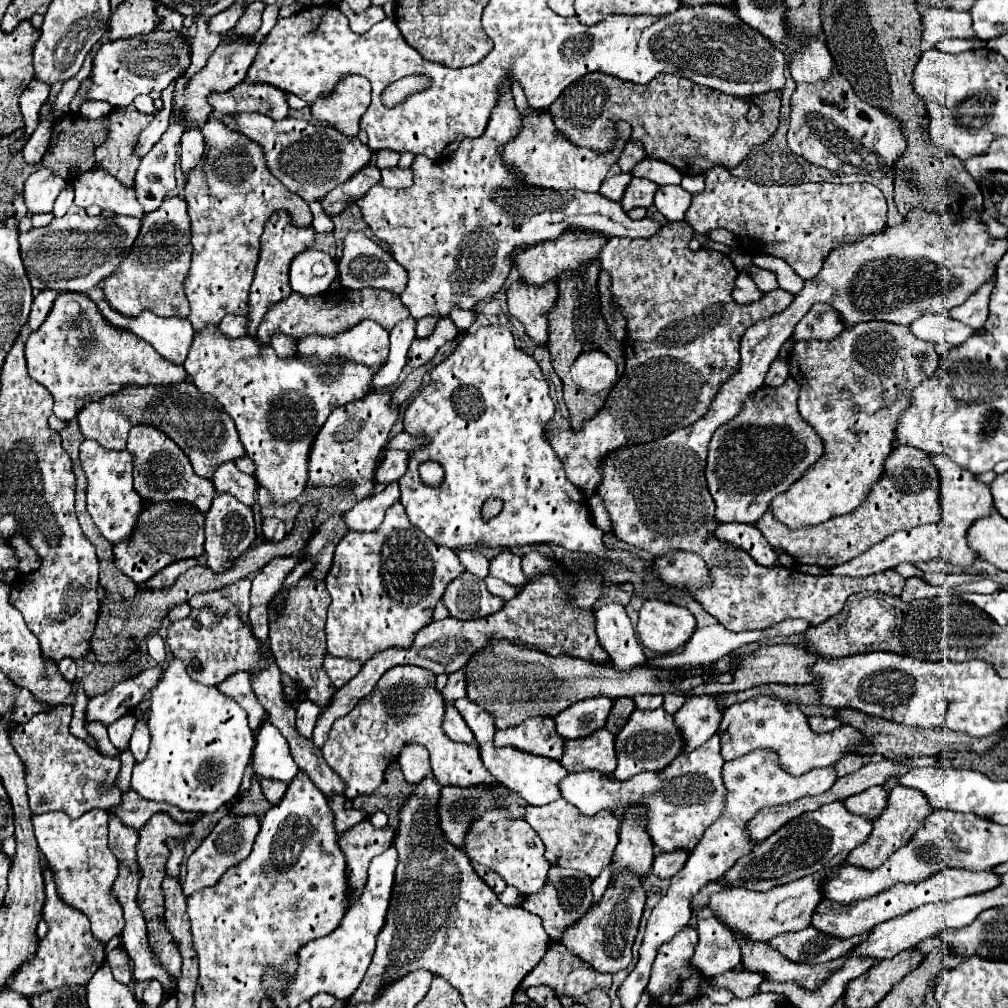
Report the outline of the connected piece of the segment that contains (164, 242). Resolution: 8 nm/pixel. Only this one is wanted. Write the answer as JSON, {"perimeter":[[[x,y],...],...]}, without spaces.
{"perimeter":[[[180,197],[164,199],[160,209],[144,215],[140,235],[120,271],[104,279],[104,295],[108,303],[124,313],[138,315],[144,309],[150,309],[162,317],[188,317],[190,305],[182,291],[182,279],[188,273],[192,257],[190,243],[190,217],[186,211],[186,201]]]}

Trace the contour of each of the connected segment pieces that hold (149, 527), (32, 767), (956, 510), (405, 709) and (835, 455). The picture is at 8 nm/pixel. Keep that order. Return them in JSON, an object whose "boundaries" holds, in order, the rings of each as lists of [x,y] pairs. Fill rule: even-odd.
{"boundaries":[[[[148,503],[144,515],[140,515],[140,527],[136,527],[136,543],[120,543],[120,547],[114,547],[116,565],[136,583],[146,583],[152,575],[156,575],[174,561],[200,557],[202,553],[204,553],[204,515],[196,511],[196,507],[188,507],[188,503]]],[[[58,705],[50,711],[36,713],[24,725],[12,725],[8,731],[10,743],[16,747],[16,753],[24,763],[32,815],[64,811],[68,817],[78,819],[90,809],[108,809],[112,803],[120,803],[122,793],[112,783],[120,771],[120,759],[104,757],[84,739],[76,739],[68,729],[70,719],[72,705]],[[98,791],[104,791],[104,795]]],[[[932,455],[932,461],[938,467],[940,479],[942,479],[942,491],[940,491],[942,519],[936,525],[916,527],[916,529],[912,529],[910,535],[900,535],[900,533],[890,535],[888,539],[884,539],[884,543],[878,543],[864,555],[830,569],[834,575],[866,577],[866,575],[874,575],[874,573],[886,571],[890,567],[896,567],[900,563],[920,563],[920,561],[930,561],[930,559],[942,559],[942,561],[958,565],[962,569],[966,569],[974,563],[976,555],[966,545],[966,531],[976,519],[990,515],[990,511],[994,509],[990,487],[984,483],[978,483],[974,473],[970,473],[966,467],[952,463],[946,455]]],[[[398,665],[388,669],[370,691],[370,695],[360,699],[360,703],[356,703],[356,707],[348,715],[336,719],[328,741],[322,747],[322,755],[332,771],[336,771],[336,775],[342,779],[344,795],[348,801],[354,801],[358,795],[370,795],[372,791],[376,791],[382,783],[386,767],[396,761],[402,747],[410,743],[428,749],[432,759],[432,773],[440,785],[498,785],[496,779],[490,779],[492,775],[488,775],[486,767],[482,765],[478,747],[454,747],[454,743],[444,733],[458,743],[474,741],[472,731],[464,723],[456,707],[446,707],[442,693],[436,689],[436,675],[422,667]]],[[[866,321],[866,323],[860,323],[856,327],[846,327],[836,339],[832,339],[830,343],[828,341],[798,341],[792,349],[792,355],[788,359],[790,363],[790,373],[792,377],[796,379],[796,383],[800,385],[800,399],[798,399],[798,409],[800,409],[800,415],[814,427],[814,431],[824,439],[824,455],[802,475],[800,481],[792,483],[792,487],[788,491],[784,491],[782,495],[774,497],[768,505],[770,513],[774,515],[774,519],[778,519],[782,525],[790,527],[790,529],[800,529],[800,527],[812,527],[812,525],[820,525],[832,517],[840,517],[840,515],[846,515],[850,511],[854,511],[856,507],[860,507],[864,503],[864,499],[868,499],[868,495],[872,493],[872,487],[878,483],[878,479],[882,477],[884,473],[884,461],[888,459],[888,455],[892,453],[892,445],[894,445],[894,435],[896,435],[896,425],[898,425],[898,419],[900,415],[904,413],[906,407],[910,407],[912,403],[912,393],[914,389],[926,381],[926,379],[932,379],[938,369],[940,369],[940,355],[936,353],[934,349],[934,343],[928,343],[928,341],[922,341],[922,339],[916,339],[916,335],[910,331],[908,325],[898,325],[898,323],[886,323],[886,321]]]]}

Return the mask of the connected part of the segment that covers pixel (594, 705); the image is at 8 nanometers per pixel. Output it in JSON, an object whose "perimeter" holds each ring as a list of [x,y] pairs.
{"perimeter":[[[596,697],[596,699],[586,699],[580,703],[574,703],[572,707],[564,709],[560,715],[556,715],[556,719],[554,719],[556,733],[564,739],[588,737],[594,731],[604,727],[610,707],[612,707],[612,699],[608,699],[608,697]]]}

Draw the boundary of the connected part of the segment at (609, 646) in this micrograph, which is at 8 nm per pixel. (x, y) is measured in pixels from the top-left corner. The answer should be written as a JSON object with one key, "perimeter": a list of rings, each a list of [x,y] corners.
{"perimeter":[[[608,603],[596,609],[596,633],[604,651],[610,655],[618,671],[632,671],[638,663],[646,663],[644,647],[638,641],[626,609]]]}

